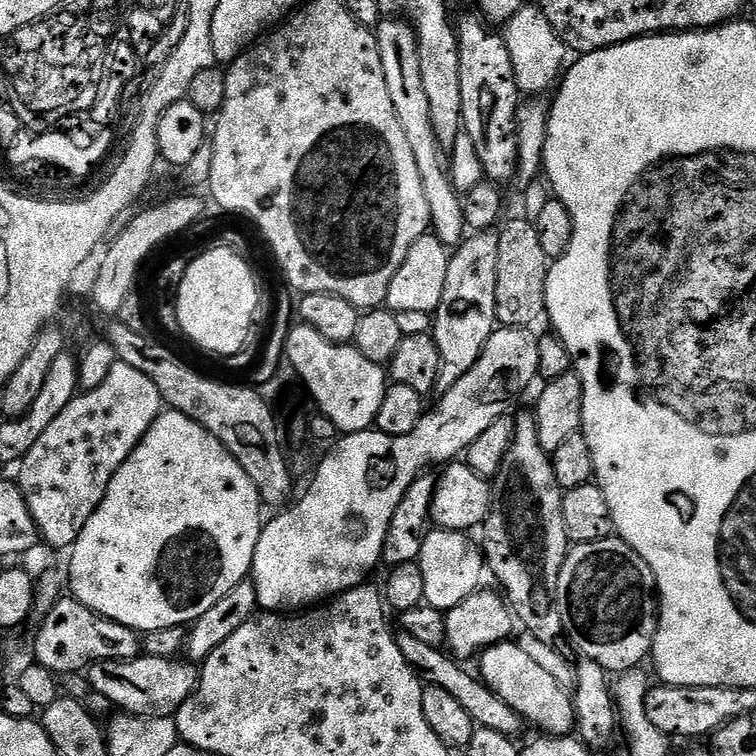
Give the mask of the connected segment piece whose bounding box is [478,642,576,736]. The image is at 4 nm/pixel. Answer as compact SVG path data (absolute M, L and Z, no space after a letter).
M505 642L494 644L479 653L480 669L478 675L485 686L494 690L506 706L513 708L523 721L541 728L549 736L569 735L576 727L576 705L574 696L565 685L559 684L554 674L542 670L526 650L520 648L519 643Z

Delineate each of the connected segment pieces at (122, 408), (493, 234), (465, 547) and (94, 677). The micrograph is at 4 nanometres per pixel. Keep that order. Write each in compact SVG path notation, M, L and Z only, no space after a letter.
M117 362L98 390L80 392L50 422L42 438L30 446L18 464L20 493L43 543L52 548L71 549L78 534L82 534L82 526L90 522L90 514L98 510L110 478L118 474L122 462L130 458L164 407L158 386L142 370Z
M473 231L465 235L448 257L446 286L442 290L442 302L436 307L430 335L438 346L440 373L437 389L447 390L478 362L488 339L497 331L496 291L498 290L498 242L499 231Z
M432 530L425 535L420 551L419 565L422 578L426 582L424 603L439 612L447 613L448 609L458 606L470 594L474 594L481 587L480 579L486 576L486 561L484 553L472 541L471 535L462 532L446 532Z
M143 654L132 660L98 660L88 665L86 675L90 686L111 702L113 709L129 716L170 716L190 698L200 680L197 665L183 659L154 658Z

